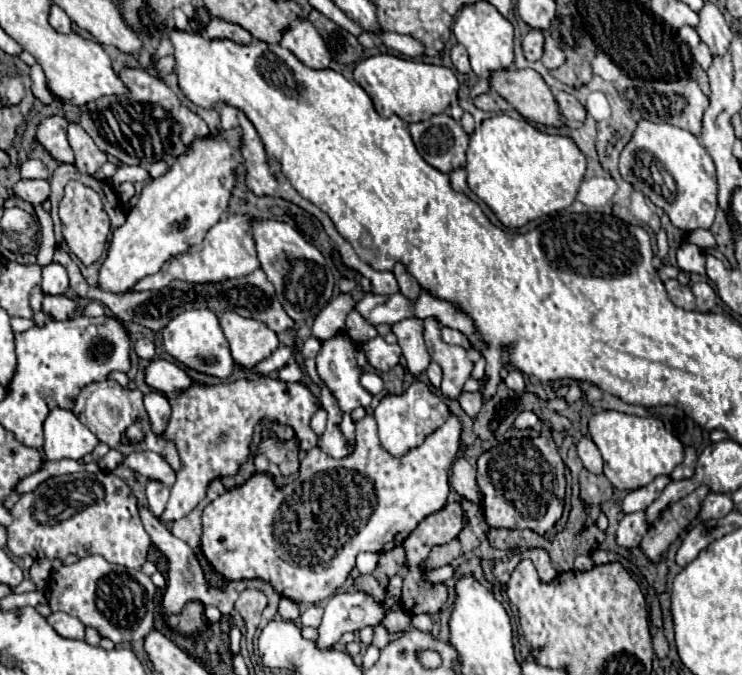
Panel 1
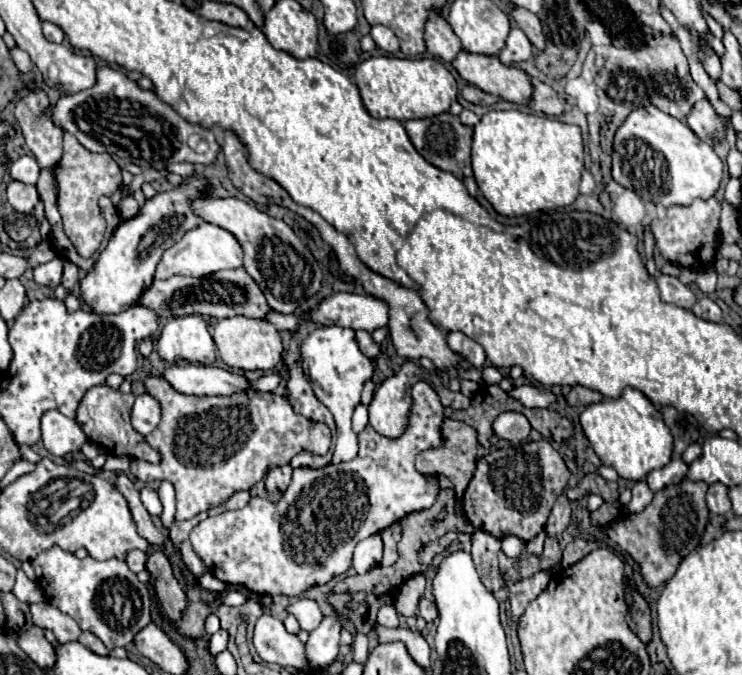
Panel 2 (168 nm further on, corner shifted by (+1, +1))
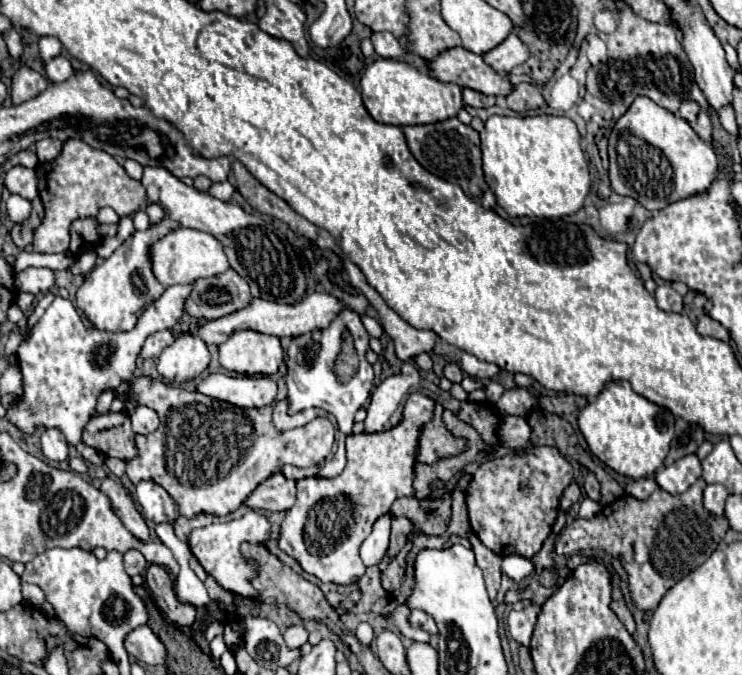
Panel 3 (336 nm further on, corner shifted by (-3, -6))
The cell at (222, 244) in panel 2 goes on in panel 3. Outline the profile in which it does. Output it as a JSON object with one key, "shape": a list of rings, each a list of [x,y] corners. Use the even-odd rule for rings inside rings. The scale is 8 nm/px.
{"shape":[[[176,228],[156,240],[150,246],[150,260],[156,280],[166,288],[174,284],[188,284],[198,278],[216,276],[230,268],[222,244],[214,236],[208,236],[208,232],[196,232],[194,228]]]}

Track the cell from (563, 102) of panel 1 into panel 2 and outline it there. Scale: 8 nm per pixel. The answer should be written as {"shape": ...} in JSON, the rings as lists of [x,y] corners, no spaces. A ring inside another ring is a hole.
{"shape":[[[536,81],[534,83],[534,97],[530,101],[530,107],[538,113],[560,117],[568,109],[568,103],[550,85],[546,85],[542,81]]]}

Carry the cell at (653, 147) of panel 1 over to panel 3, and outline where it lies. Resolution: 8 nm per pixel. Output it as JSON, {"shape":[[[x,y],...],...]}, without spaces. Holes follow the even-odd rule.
{"shape":[[[638,96],[614,124],[608,138],[608,156],[612,190],[632,196],[652,212],[692,194],[706,192],[718,172],[718,156],[712,144],[702,140],[684,118],[658,106],[648,96]]]}

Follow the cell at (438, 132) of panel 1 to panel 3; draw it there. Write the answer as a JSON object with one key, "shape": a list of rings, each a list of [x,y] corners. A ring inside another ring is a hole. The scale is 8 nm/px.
{"shape":[[[448,118],[448,120],[436,122],[436,124],[404,126],[402,132],[406,136],[406,144],[408,144],[412,156],[428,172],[432,172],[434,176],[438,176],[442,180],[458,184],[472,198],[478,198],[478,196],[482,196],[484,190],[488,190],[484,172],[482,172],[480,138],[472,126],[462,124],[458,118]]]}

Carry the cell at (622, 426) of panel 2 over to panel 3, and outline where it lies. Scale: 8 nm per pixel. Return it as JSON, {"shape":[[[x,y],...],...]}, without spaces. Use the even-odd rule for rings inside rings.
{"shape":[[[614,380],[578,414],[578,428],[594,456],[608,468],[630,478],[654,476],[662,466],[674,436],[674,414],[636,394],[626,380]]]}

